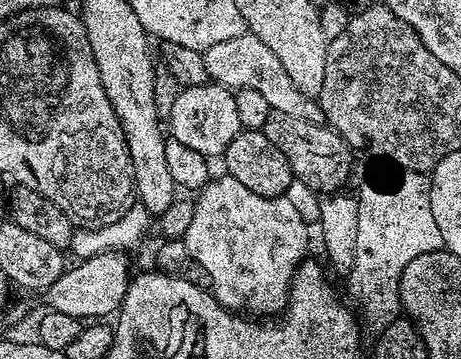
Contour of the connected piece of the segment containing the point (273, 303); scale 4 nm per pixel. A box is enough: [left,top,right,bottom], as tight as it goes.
[184,175,310,315]

